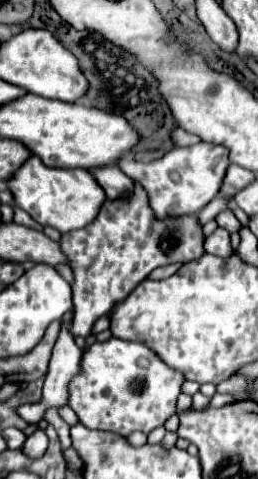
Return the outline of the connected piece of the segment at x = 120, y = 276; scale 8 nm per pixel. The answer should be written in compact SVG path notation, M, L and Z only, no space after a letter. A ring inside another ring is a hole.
M134 182L136 190L128 198L106 200L96 220L80 230L60 236L60 250L72 268L72 302L74 302L74 336L88 336L92 324L108 314L116 302L126 298L154 268L168 264L186 264L204 256L204 234L198 216L180 216L156 220L146 190Z

